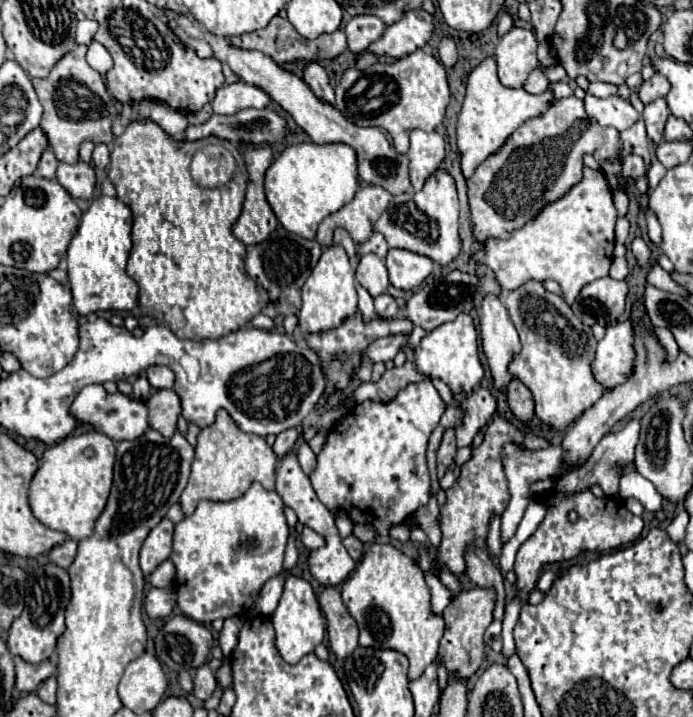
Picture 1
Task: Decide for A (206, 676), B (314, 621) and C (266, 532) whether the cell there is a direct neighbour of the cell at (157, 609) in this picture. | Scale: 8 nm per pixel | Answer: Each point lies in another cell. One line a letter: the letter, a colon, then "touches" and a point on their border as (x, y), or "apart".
A: apart
B: apart
C: touches (177, 596)

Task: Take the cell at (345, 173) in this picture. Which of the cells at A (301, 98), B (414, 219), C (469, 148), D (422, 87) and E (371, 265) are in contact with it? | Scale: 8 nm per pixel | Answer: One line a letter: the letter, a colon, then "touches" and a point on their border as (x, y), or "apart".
A: touches (344, 144)
B: apart
C: apart
D: apart
E: apart

